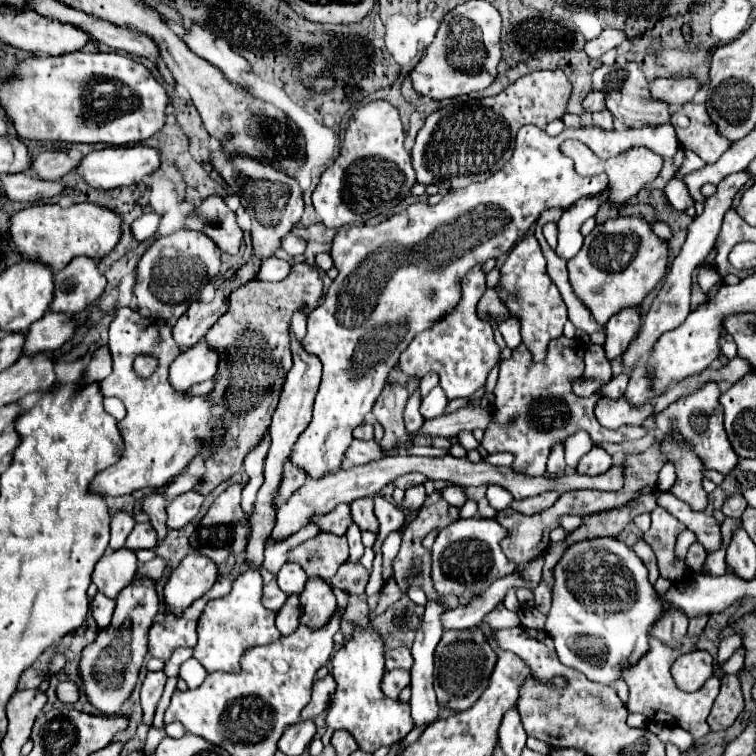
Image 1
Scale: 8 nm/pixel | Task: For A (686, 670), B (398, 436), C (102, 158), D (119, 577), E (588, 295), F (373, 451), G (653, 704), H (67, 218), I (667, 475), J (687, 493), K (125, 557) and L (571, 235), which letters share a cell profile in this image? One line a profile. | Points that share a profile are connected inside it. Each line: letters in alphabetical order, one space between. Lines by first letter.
A
B
C
D K
E
F
G
H
I
J
L

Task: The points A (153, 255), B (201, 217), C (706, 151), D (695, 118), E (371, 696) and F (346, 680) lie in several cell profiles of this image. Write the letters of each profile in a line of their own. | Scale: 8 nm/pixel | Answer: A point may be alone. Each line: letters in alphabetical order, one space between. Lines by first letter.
A
B
C D
E F

